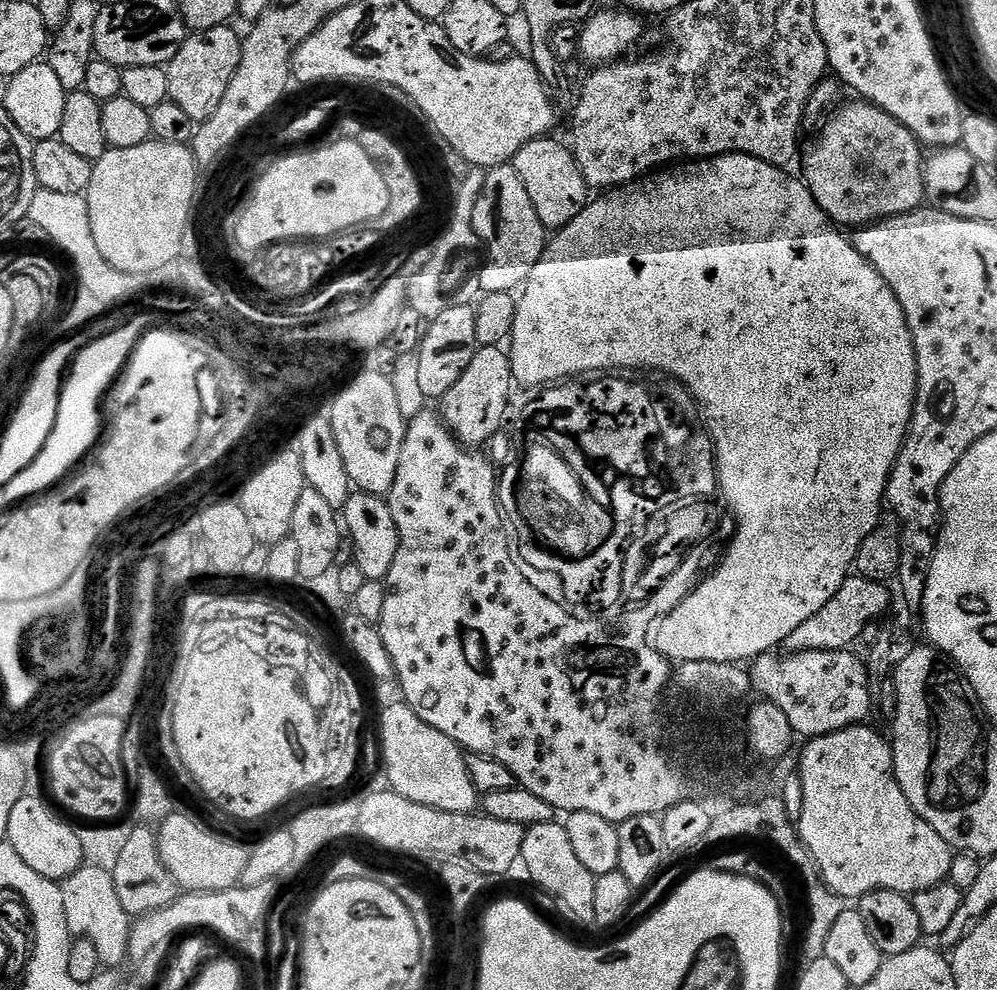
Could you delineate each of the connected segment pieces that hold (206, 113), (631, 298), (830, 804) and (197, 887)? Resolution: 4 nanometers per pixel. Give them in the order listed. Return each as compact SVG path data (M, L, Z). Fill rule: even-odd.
M223 24L205 32L192 32L183 46L174 54L174 58L166 66L170 90L168 99L174 101L190 118L203 122L218 110L223 96L226 94L234 74L238 70L241 33L236 33L232 26Z
M735 152L725 156L710 156L701 161L700 166L668 166L663 170L653 171L641 179L634 180L622 188L605 191L603 194L597 195L600 196L597 200L595 197L588 203L582 210L582 214L578 214L578 218L574 218L574 222L570 222L566 227L559 229L553 235L556 236L553 240L551 237L550 243L545 247L543 258L538 262L538 266L534 266L527 284L524 285L518 296L514 330L510 337L512 374L517 381L533 380L536 384L548 386L553 382L567 381L569 378L584 378L589 374L608 374L611 373L608 372L611 368L657 368L660 372L669 372L670 375L668 376L673 381L680 381L690 391L696 404L702 409L703 415L705 412L708 415L709 422L712 423L710 437L715 444L718 488L724 491L724 500L729 504L727 507L736 518L736 535L727 545L715 571L705 575L683 602L676 609L664 614L659 623L655 625L654 647L669 662L675 662L677 665L702 662L703 664L740 666L745 662L751 662L757 656L764 656L767 652L779 649L784 640L790 638L790 634L794 634L794 630L798 630L798 626L802 626L802 622L810 622L810 618L814 618L814 614L818 614L818 610L822 610L822 606L826 606L826 602L830 602L830 598L834 598L834 594L838 594L838 590L848 581L849 575L853 571L860 547L881 522L882 513L886 508L888 479L892 473L892 468L896 465L900 448L904 445L904 441L908 439L908 428L912 424L912 411L916 409L916 387L918 386L916 351L914 350L908 319L894 294L894 290L888 285L886 278L882 278L882 274L878 274L878 270L874 270L874 266L869 260L862 254L858 254L855 243L849 237L847 240L843 236L845 233L829 220L825 212L818 206L816 199L810 194L810 190L803 179L796 177L795 180L794 177L787 176L786 173L787 171L784 168L775 168L774 165L762 162L758 158Z
M853 726L843 728L837 732L831 732L825 736L814 736L807 741L804 753L800 756L800 769L798 775L802 782L802 814L798 821L802 842L810 850L810 854L816 859L816 865L820 867L820 876L824 879L824 885L834 894L843 896L845 901L856 902L861 896L870 894L874 890L894 890L905 894L915 894L922 890L930 890L934 886L945 883L951 874L951 864L954 850L944 841L942 834L934 830L934 826L926 823L919 814L910 806L906 794L902 794L902 786L896 781L896 771L892 761L892 746L887 739L884 740L869 726Z
M180 810L173 811L172 815L163 817L161 828L158 828L159 854L166 870L174 877L185 893L190 892L221 892L227 888L235 888L240 884L242 870L246 870L249 849L243 848L236 840L228 836L219 836L211 832L204 824L199 824L192 816Z

